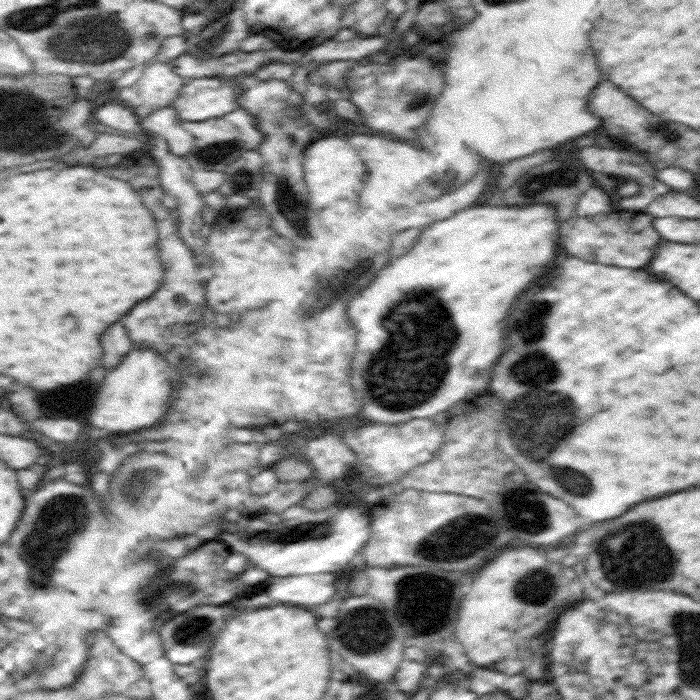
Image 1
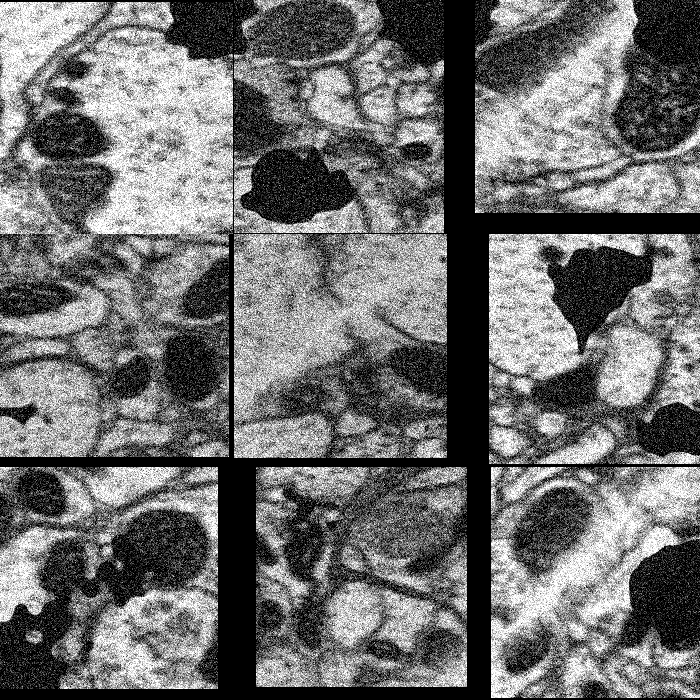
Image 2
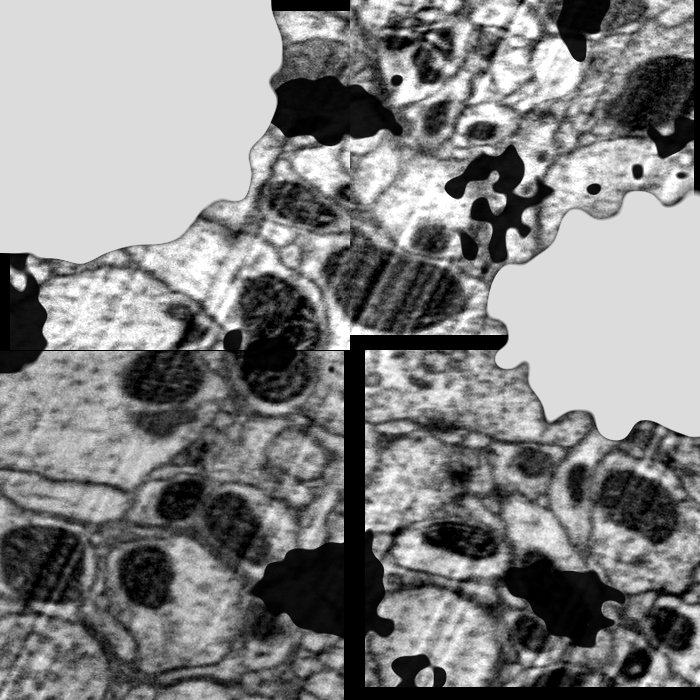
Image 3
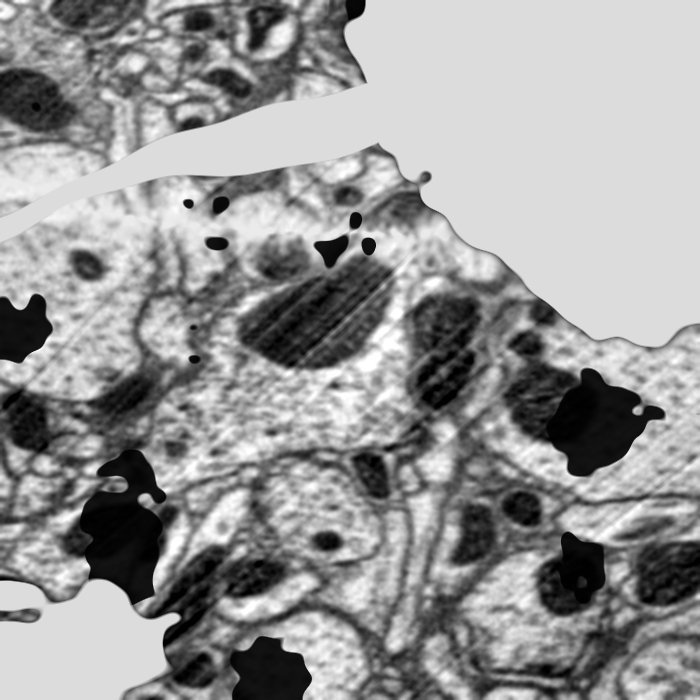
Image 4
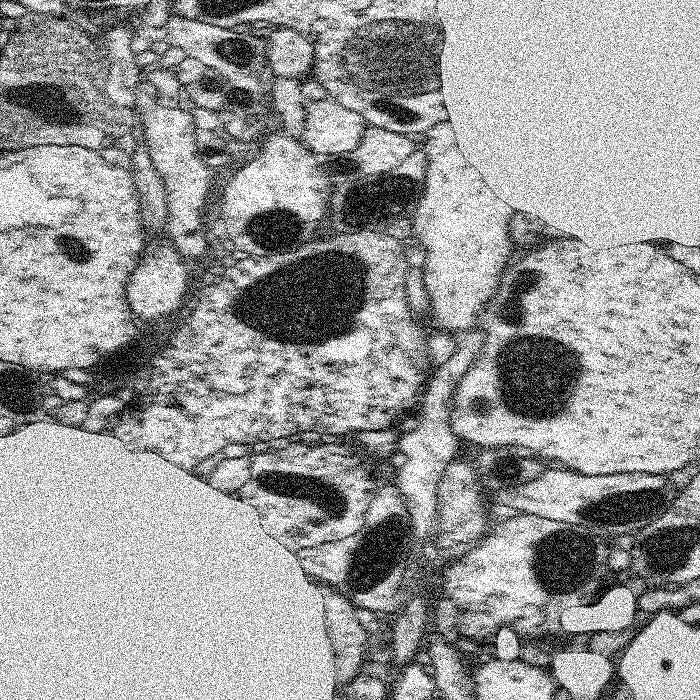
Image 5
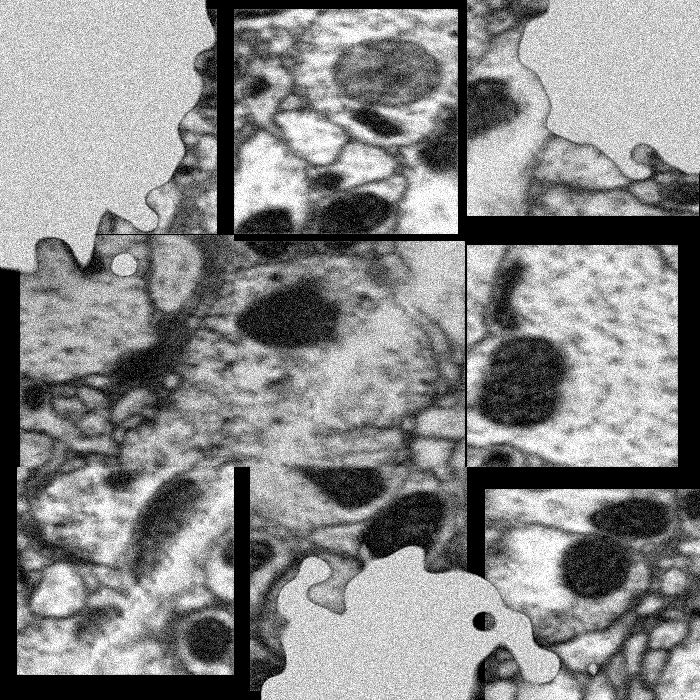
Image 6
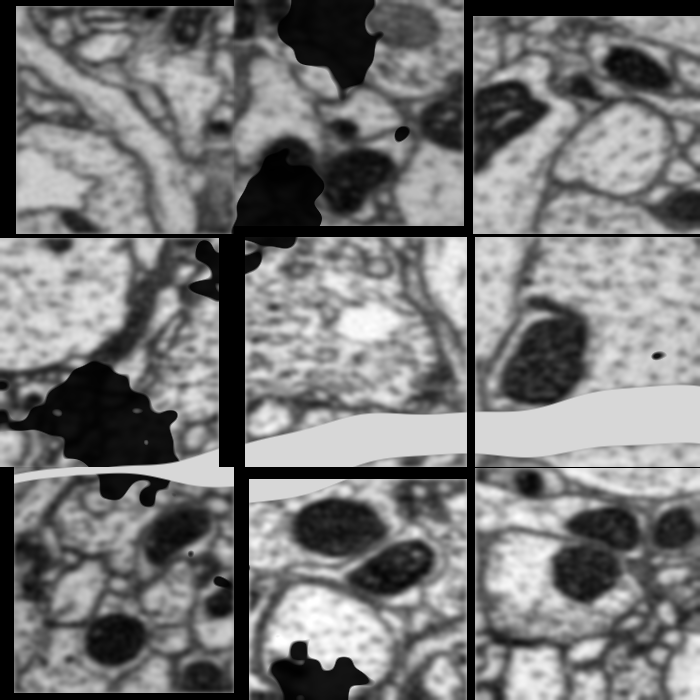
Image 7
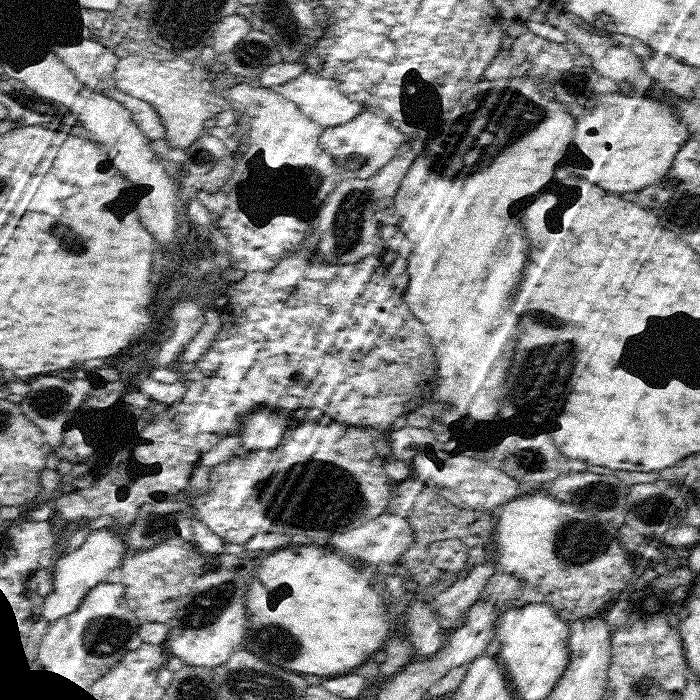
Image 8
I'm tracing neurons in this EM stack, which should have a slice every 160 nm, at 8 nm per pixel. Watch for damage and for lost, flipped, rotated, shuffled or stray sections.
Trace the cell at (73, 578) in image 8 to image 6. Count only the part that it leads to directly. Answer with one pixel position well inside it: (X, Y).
(60, 593)

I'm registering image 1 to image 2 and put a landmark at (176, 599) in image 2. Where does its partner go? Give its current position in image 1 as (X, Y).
(659, 608)

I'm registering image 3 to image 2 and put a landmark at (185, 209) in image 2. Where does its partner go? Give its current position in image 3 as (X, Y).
(48, 448)

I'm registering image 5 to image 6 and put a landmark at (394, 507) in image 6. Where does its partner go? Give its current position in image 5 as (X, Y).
(371, 525)

